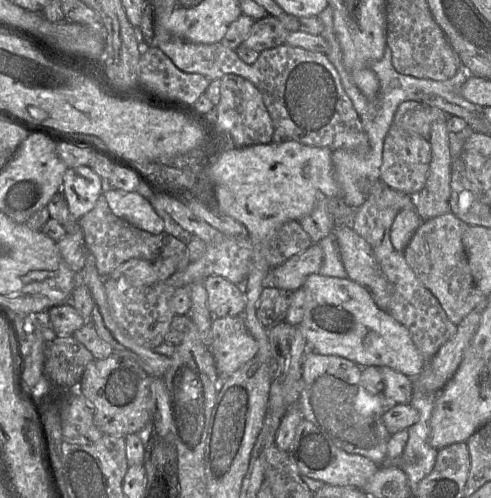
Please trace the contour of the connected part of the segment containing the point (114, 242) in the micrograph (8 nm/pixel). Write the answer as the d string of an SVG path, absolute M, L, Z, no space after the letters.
M103 194L99 196L94 208L78 222L84 235L86 250L94 257L97 270L102 277L108 277L118 266L131 259L149 262L172 259L176 264L176 271L184 270L190 264L185 242L165 232L148 233L115 216Z

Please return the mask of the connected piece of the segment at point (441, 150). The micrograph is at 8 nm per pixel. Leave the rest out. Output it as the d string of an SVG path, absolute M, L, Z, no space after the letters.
M437 120L431 126L428 141L432 159L424 188L410 195L418 214L424 221L451 211L451 166L447 120Z

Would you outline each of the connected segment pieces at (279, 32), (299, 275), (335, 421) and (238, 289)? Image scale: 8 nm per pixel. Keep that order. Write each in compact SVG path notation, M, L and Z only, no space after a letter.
M266 16L254 21L247 38L241 45L260 53L285 43L289 33L278 17Z
M318 243L296 254L282 264L270 269L264 279L264 287L276 287L294 291L302 287L310 274L320 274L323 262L323 250Z
M307 351L302 364L304 388L297 404L303 418L324 430L337 447L347 453L369 458L380 467L387 457L387 444L392 436L383 424L381 417L386 411L400 403L386 397L383 393L367 394L368 392L360 383L361 373L362 367L351 360L336 355L323 355L314 351Z
M217 275L207 277L203 282L207 292L207 307L212 316L242 316L246 296L241 285L235 285Z

